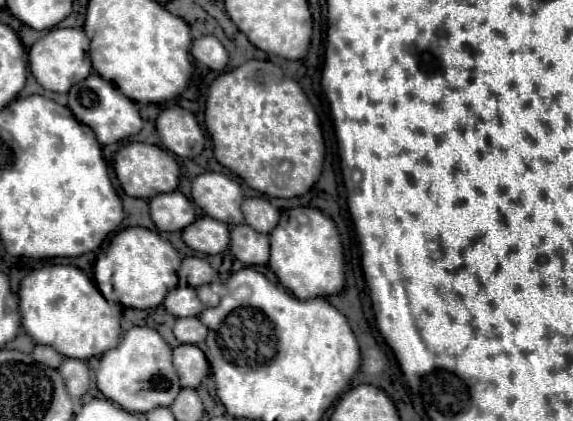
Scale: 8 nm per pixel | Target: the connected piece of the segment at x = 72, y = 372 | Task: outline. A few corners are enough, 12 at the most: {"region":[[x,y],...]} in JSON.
{"region":[[65,358],[59,366],[67,392],[81,398],[89,388],[85,360]]}

